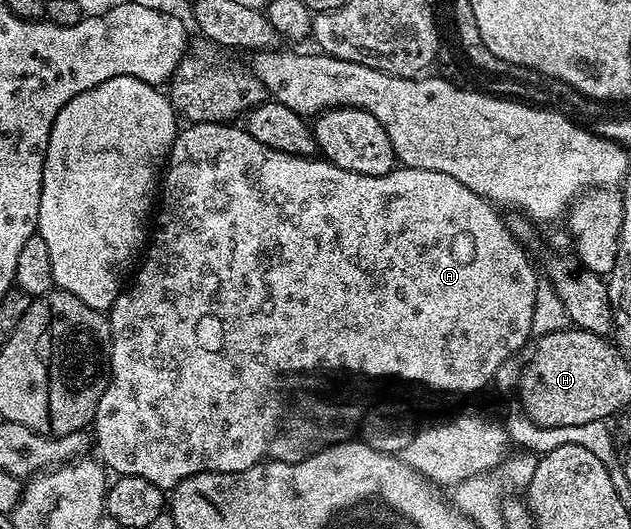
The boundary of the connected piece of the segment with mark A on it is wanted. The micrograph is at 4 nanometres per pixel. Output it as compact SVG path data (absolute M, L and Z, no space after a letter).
M188 123L188 124L187 124L187 125L186 125L186 127L187 127L187 129L185 129L185 130L184 130L184 132L183 132L183 129L182 129L182 131L180 131L180 132L179 132L179 133L178 133L178 135L176 135L176 137L175 137L175 141L174 141L174 142L173 142L173 146L172 146L172 147L171 147L171 154L170 154L170 156L168 156L168 157L167 157L167 163L166 163L166 165L165 165L165 175L164 175L164 176L163 176L163 177L162 177L162 180L161 180L161 199L160 199L160 200L159 200L159 201L158 201L158 204L157 204L157 211L156 211L156 212L155 212L155 213L154 213L154 216L153 216L153 231L152 231L152 232L151 232L151 233L150 233L150 236L149 236L149 243L148 243L148 244L147 244L147 245L146 245L146 248L145 248L145 255L144 255L144 256L143 256L143 257L142 257L142 260L141 260L141 263L140 263L140 264L139 264L139 265L138 265L138 268L137 268L137 271L136 271L136 272L135 272L135 273L134 273L134 276L133 276L133 279L132 279L132 280L131 280L131 281L130 281L130 283L128 283L128 284L127 284L127 285L126 285L126 287L124 287L124 289L123 289L123 291L122 291L122 292L120 292L120 294L119 294L119 296L118 296L118 297L117 297L117 298L116 298L116 299L115 299L115 305L113 305L113 307L112 307L112 308L111 308L111 309L109 309L109 319L110 319L110 321L111 321L111 378L110 378L110 380L108 380L108 382L107 382L107 389L106 389L106 390L105 390L105 394L101 394L101 402L100 402L100 403L99 403L99 405L98 405L98 406L97 406L97 410L96 410L96 411L95 411L95 418L94 418L94 421L93 421L93 429L94 429L94 428L95 428L95 436L94 436L94 432L93 432L93 448L96 448L96 450L97 450L97 451L99 451L99 453L97 453L97 456L98 456L98 459L99 459L99 460L100 460L100 461L102 461L102 463L103 463L103 464L104 464L104 465L106 465L106 467L107 467L107 468L108 468L108 469L110 469L110 471L111 471L111 472L112 472L112 473L114 473L114 472L113 472L113 471L115 471L115 473L114 473L114 475L115 475L115 476L116 476L116 477L120 477L120 476L136 476L136 477L137 477L137 478L145 478L145 482L153 482L153 486L157 486L157 487L158 487L158 488L161 488L161 489L164 489L164 490L170 490L170 489L172 489L172 488L176 488L176 486L178 486L178 485L179 485L179 483L180 483L180 482L182 482L182 481L183 481L183 480L184 480L184 479L185 479L185 478L189 478L189 477L190 477L190 476L192 476L192 475L193 475L193 474L201 474L201 473L202 473L202 472L240 472L240 471L241 471L241 470L249 470L249 466L253 466L253 465L254 465L254 464L261 464L261 463L263 463L263 461L264 461L264 460L289 460L289 461L292 461L292 460L304 460L304 458L306 458L306 457L307 457L307 456L310 456L310 455L311 455L311 453L312 453L312 452L318 452L318 451L319 451L319 449L320 449L320 448L328 448L328 446L330 446L330 444L338 444L338 443L339 443L339 441L341 441L341 440L345 440L345 439L348 439L348 437L350 437L350 436L351 436L351 435L352 435L352 433L354 433L354 432L351 432L351 431L353 431L353 430L354 430L354 428L355 428L355 431L356 431L356 428L357 428L357 425L358 425L358 424L359 424L359 423L360 423L360 421L362 421L362 419L363 419L363 417L364 417L364 415L365 415L365 407L364 407L364 408L363 408L363 399L365 399L365 398L366 398L366 396L367 396L367 395L369 395L369 394L370 394L370 392L371 392L371 391L373 391L373 390L374 390L374 388L375 388L375 387L377 387L377 386L378 386L378 384L391 384L391 383L395 383L395 384L400 384L400 386L401 386L401 387L403 387L403 388L412 388L412 390L413 390L413 391L415 391L415 392L428 392L428 394L429 394L429 395L431 395L431 396L471 396L471 395L473 395L473 394L474 394L474 392L479 392L479 391L481 391L481 390L482 390L482 388L483 388L483 387L485 387L485 386L486 386L486 384L487 384L487 386L488 386L488 385L490 385L490 384L491 384L491 383L492 383L492 380L493 380L493 378L494 378L494 375L495 375L495 374L497 374L497 368L498 368L498 367L499 367L499 366L500 366L500 364L501 364L501 362L505 362L505 360L506 360L506 359L509 359L509 358L511 358L511 357L514 357L514 356L515 356L515 355L516 355L516 354L519 354L519 353L522 353L522 352L521 352L521 350L522 350L522 348L523 348L523 347L525 347L525 348L524 348L524 349L526 349L526 348L527 348L527 347L528 347L528 344L527 344L527 336L528 336L528 337L529 337L529 325L530 325L530 323L531 323L531 315L532 315L532 314L533 314L533 312L534 312L534 300L535 300L535 291L536 291L536 290L537 290L537 286L538 286L538 282L539 282L539 280L540 280L540 277L539 277L539 276L538 276L538 275L537 275L537 274L535 274L535 268L534 268L534 266L533 266L533 265L531 265L531 260L530 260L530 258L529 258L529 257L527 257L527 254L526 254L526 252L527 252L527 250L526 250L526 249L525 249L525 248L524 248L524 245L522 245L522 244L520 244L520 243L519 243L519 241L518 241L518 240L516 240L516 238L515 238L515 236L514 236L514 235L512 235L512 233L511 233L511 229L510 229L510 227L509 227L509 224L508 224L508 221L507 221L507 220L506 220L506 219L504 219L504 220L502 220L502 218L501 218L501 217L499 217L499 216L498 216L498 214L499 214L499 215L500 215L500 213L499 213L499 212L498 212L498 211L497 211L497 208L496 208L496 205L494 205L494 204L492 204L492 203L491 203L491 201L489 201L489 200L487 200L487 199L486 199L486 198L485 198L485 197L484 197L484 196L479 196L479 195L478 195L478 194L476 194L476 192L474 192L474 191L473 191L473 190L469 190L469 186L465 186L465 185L464 185L464 184L462 184L462 183L461 183L461 182L457 182L457 178L449 178L449 174L437 174L437 170L417 170L417 169L416 169L416 168L405 168L405 167L402 167L402 166L396 166L396 167L394 167L394 168L392 168L392 170L391 170L391 172L390 172L390 173L389 173L389 174L381 174L381 175L380 175L380 176L366 176L366 175L365 175L365 174L353 174L353 173L352 173L352 172L350 172L350 171L349 171L349 170L341 170L341 166L337 166L337 165L336 165L336 164L331 164L331 163L330 163L330 162L329 162L329 161L328 161L328 160L325 160L325 159L322 159L322 158L316 158L316 157L315 157L315 156L294 156L294 155L293 155L293 154L285 154L285 153L284 153L284 152L282 152L282 151L281 151L281 150L273 150L273 149L272 149L272 148L270 148L270 147L269 147L269 146L265 146L265 145L264 145L264 144L262 144L262 143L261 143L261 142L257 142L257 138L253 138L253 137L252 137L252 136L251 136L251 135L250 135L250 134L248 134L248 132L247 132L247 131L246 131L246 130L244 130L244 129L243 129L243 128L242 128L242 127L239 127L239 126L236 126L236 125L235 125L235 124L234 124L234 123L230 123L230 124L192 124L192 123Z

